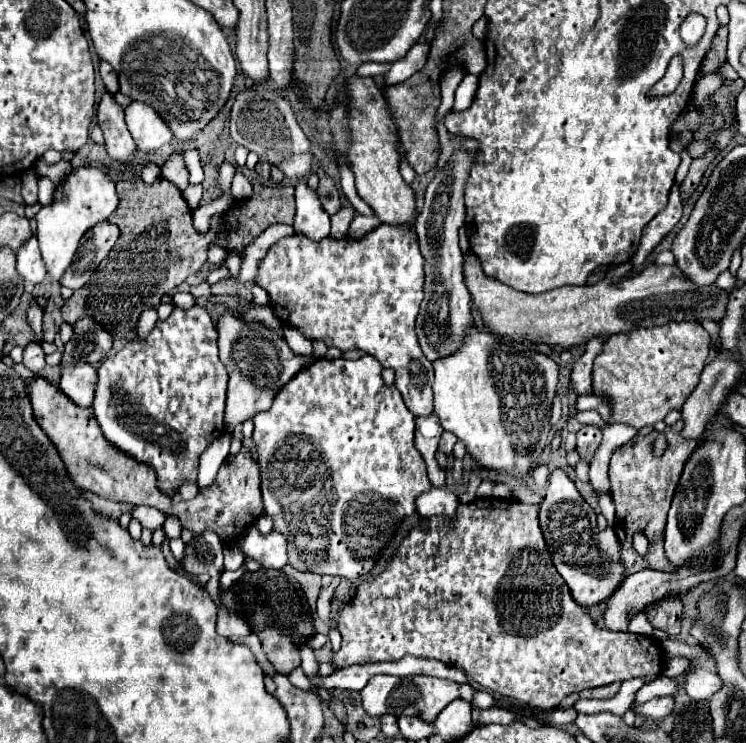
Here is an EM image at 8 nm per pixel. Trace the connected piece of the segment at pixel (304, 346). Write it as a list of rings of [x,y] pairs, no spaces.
[[[285,326],[285,340],[289,344],[289,348],[299,354],[299,356],[311,356],[313,354],[313,346],[311,342],[299,332],[299,330],[293,330],[289,326]]]

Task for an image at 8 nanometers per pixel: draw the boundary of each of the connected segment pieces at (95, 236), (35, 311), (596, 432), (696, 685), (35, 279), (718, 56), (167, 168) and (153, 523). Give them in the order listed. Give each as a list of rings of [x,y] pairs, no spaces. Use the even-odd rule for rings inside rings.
[[[109,220],[93,226],[93,230],[89,230],[89,234],[81,238],[75,260],[71,262],[71,270],[63,274],[59,284],[71,290],[81,288],[91,278],[93,270],[97,270],[101,260],[111,252],[111,248],[119,240],[119,234],[119,226],[111,224]]]
[[[31,304],[31,306],[29,306],[29,312],[27,312],[27,320],[29,320],[29,326],[35,330],[39,342],[43,342],[43,326],[41,326],[41,318],[43,318],[43,310],[37,308],[37,304]]]
[[[583,426],[579,432],[577,432],[577,454],[591,462],[595,452],[599,450],[599,444],[601,444],[601,430],[597,426]]]
[[[699,668],[685,678],[685,692],[697,702],[709,700],[709,696],[713,696],[717,690],[721,690],[721,678],[713,672]]]
[[[35,236],[25,246],[21,246],[21,250],[17,250],[17,272],[25,282],[31,282],[31,284],[43,282],[45,264],[41,260],[41,252]]]
[[[721,25],[717,31],[711,50],[702,62],[701,70],[703,75],[715,71],[726,61],[728,27]]]
[[[173,154],[161,168],[161,174],[165,180],[179,188],[183,192],[189,186],[189,172],[185,168],[185,162],[183,162],[183,156],[181,154]]]
[[[137,506],[135,510],[133,510],[132,516],[139,520],[141,525],[151,532],[162,528],[166,519],[165,514],[149,506]]]

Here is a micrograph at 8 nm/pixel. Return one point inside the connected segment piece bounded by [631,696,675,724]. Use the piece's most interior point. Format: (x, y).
(656, 710)

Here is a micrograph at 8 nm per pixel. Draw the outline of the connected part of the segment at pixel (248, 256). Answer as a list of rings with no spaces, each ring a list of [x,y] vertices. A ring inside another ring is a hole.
[[[273,224],[269,226],[263,234],[259,234],[257,238],[253,238],[253,242],[249,246],[245,246],[245,254],[241,258],[241,270],[239,270],[239,276],[237,276],[237,282],[239,284],[245,284],[245,282],[253,282],[255,276],[257,276],[257,266],[259,262],[265,258],[267,250],[277,242],[281,240],[283,236],[289,236],[293,234],[295,230],[287,224]]]

